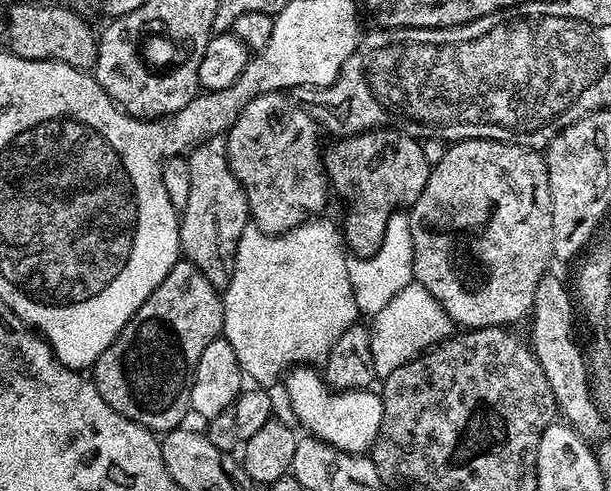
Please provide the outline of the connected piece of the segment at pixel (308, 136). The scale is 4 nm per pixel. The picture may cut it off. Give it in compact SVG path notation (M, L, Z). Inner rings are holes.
M281 92L251 100L229 127L225 151L231 172L241 181L252 225L264 234L289 233L320 215L331 199L323 154L317 151L317 134L319 127L312 116Z

